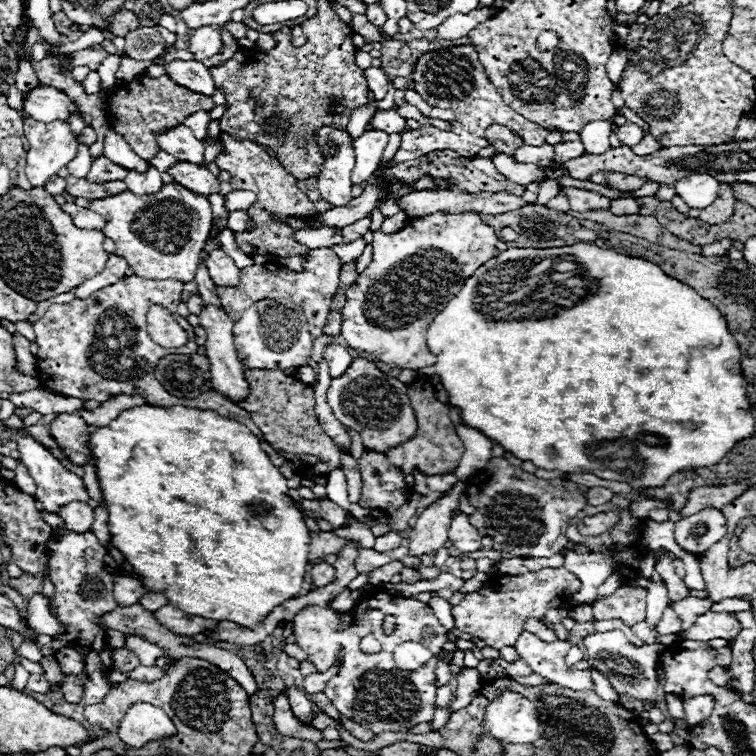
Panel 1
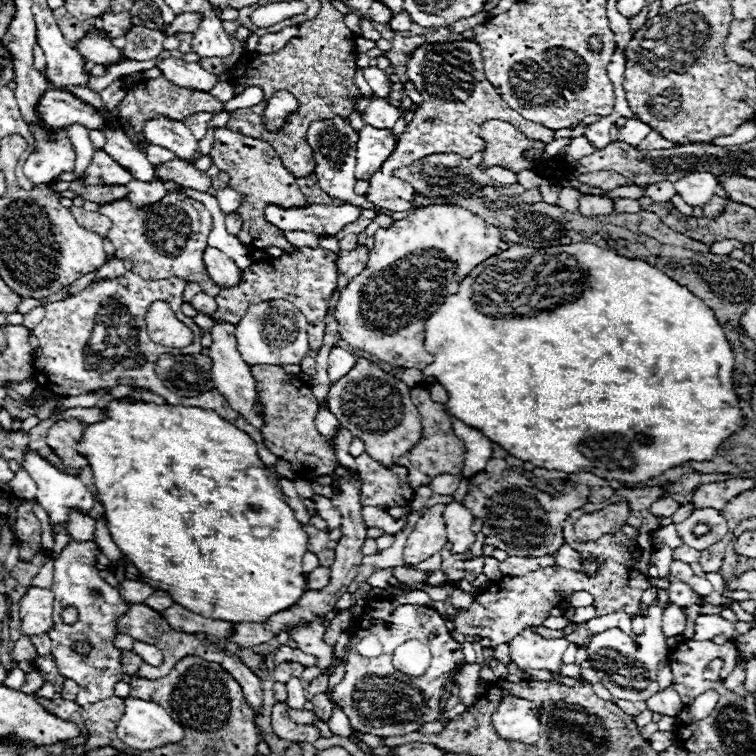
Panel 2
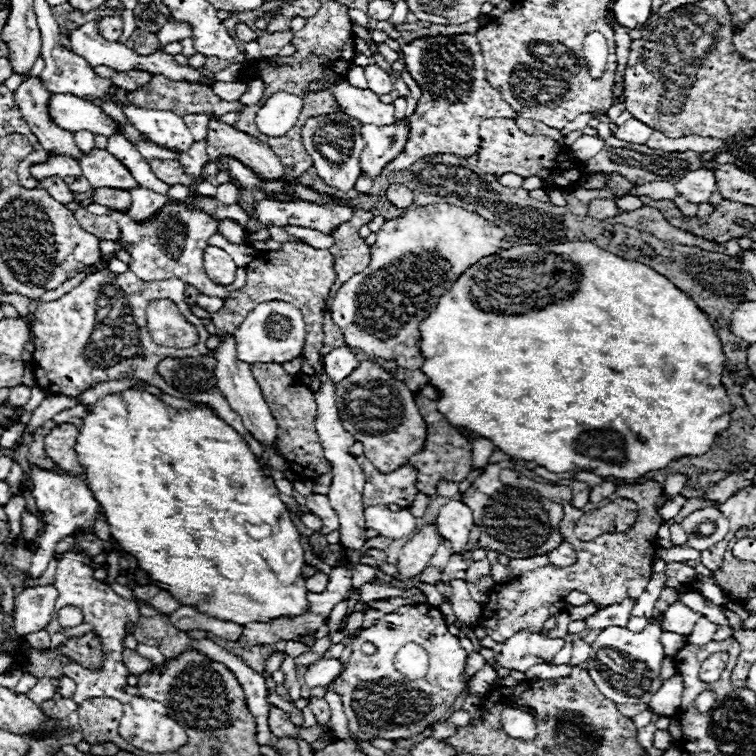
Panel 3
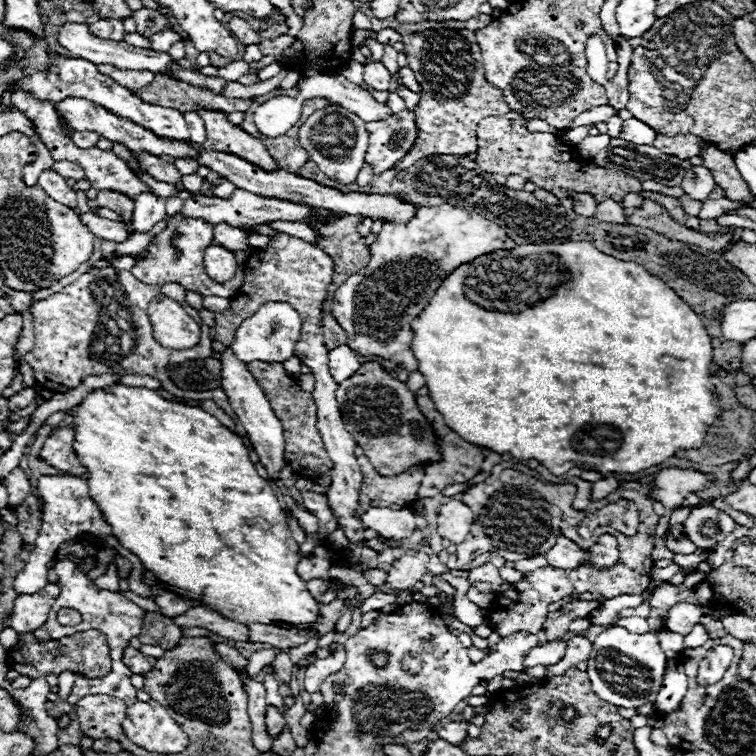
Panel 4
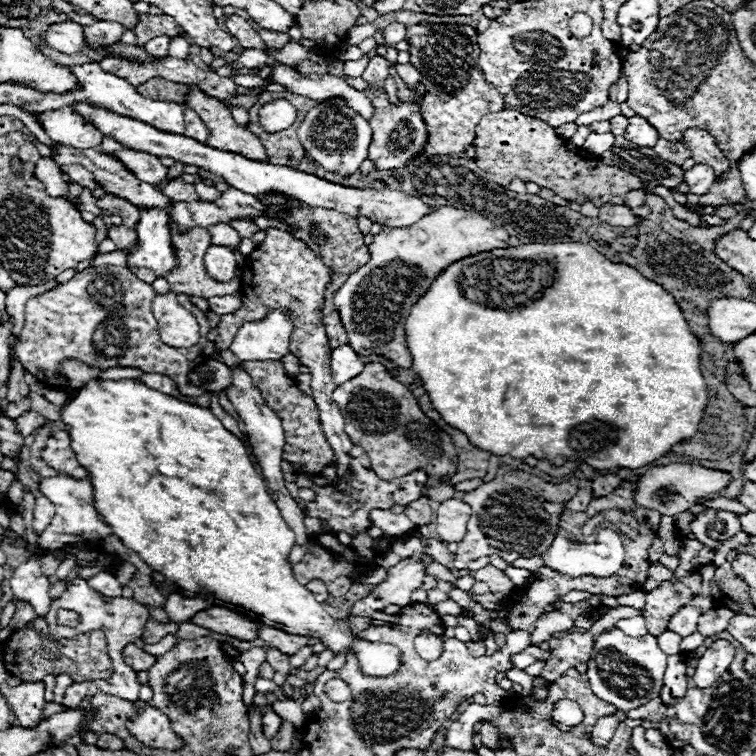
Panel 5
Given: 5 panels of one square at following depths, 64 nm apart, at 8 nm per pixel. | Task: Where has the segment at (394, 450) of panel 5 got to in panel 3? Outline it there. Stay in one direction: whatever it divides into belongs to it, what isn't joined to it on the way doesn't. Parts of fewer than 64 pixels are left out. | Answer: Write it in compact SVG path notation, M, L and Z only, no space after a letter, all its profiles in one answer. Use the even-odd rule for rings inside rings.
M360 362L358 370L350 374L350 378L344 378L336 384L336 406L340 412L340 418L344 422L344 428L364 446L364 456L384 474L398 470L408 464L408 458L418 454L426 444L426 422L422 414L418 412L418 406L414 404L414 392L408 390L408 386L396 378L392 378L380 364L376 362Z

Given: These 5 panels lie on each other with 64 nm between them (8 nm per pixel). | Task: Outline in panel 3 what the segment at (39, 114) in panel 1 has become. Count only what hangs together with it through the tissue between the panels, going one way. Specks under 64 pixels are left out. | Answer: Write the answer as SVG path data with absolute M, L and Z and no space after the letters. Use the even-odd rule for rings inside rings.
M56 94L50 100L50 116L58 122L64 130L78 132L90 130L94 134L102 134L110 138L112 134L120 132L118 122L102 112L100 106L86 102L84 98L74 98L72 94Z

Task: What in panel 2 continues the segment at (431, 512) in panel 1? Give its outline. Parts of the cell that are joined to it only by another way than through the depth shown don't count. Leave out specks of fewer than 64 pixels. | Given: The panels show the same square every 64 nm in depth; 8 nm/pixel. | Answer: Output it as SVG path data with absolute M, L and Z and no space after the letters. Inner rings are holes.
M438 504L438 506L432 506L430 510L426 510L420 516L414 530L410 532L408 544L402 554L408 568L428 560L432 554L442 550L442 546L446 544L446 526L442 520L444 508L446 508L444 504Z

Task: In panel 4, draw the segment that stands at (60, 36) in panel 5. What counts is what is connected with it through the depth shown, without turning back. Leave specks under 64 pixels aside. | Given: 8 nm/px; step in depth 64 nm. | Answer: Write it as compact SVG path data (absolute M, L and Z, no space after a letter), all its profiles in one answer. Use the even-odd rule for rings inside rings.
M64 24L60 26L58 30L58 36L56 36L56 42L58 46L66 48L70 56L80 56L80 58L86 58L90 62L94 62L96 66L98 64L114 64L118 68L130 68L130 70L154 70L154 72L166 72L168 70L168 64L172 62L172 58L168 54L154 54L152 50L144 50L144 48L134 48L130 44L126 44L124 40L120 42L114 42L114 40L102 40L102 38L96 38L90 34L88 26L86 24Z

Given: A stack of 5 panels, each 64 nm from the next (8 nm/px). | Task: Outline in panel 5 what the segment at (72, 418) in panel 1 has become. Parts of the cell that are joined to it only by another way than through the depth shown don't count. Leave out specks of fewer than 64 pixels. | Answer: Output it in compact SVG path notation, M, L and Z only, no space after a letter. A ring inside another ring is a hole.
M60 430L60 432L56 432L54 436L48 438L46 448L44 448L44 452L42 452L42 460L44 460L50 468L54 468L54 470L58 470L58 472L62 472L62 474L66 474L66 476L72 476L72 478L76 478L76 480L84 480L84 478L90 476L90 474L78 464L76 456L74 456L74 452L72 452L72 448L70 448L70 436L68 436L68 432L64 432L64 430Z

